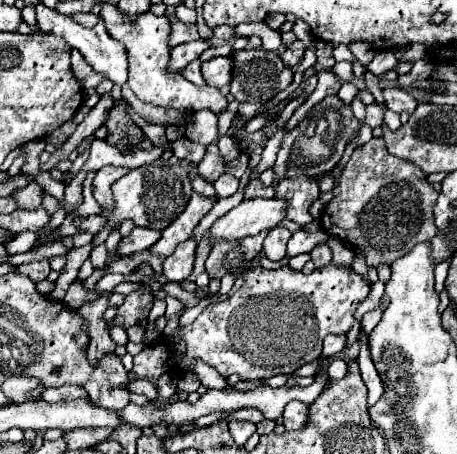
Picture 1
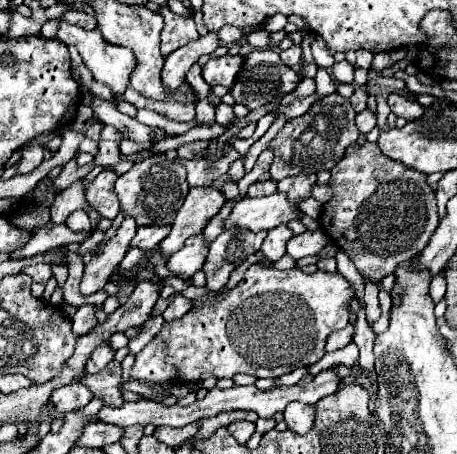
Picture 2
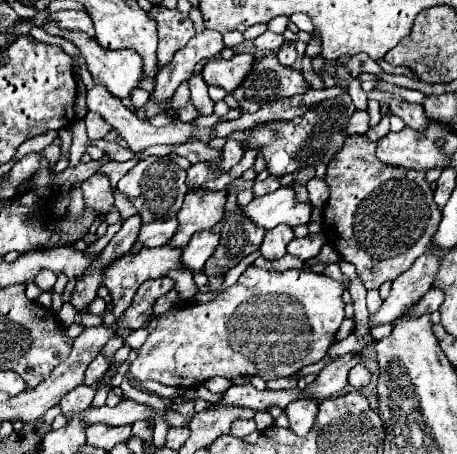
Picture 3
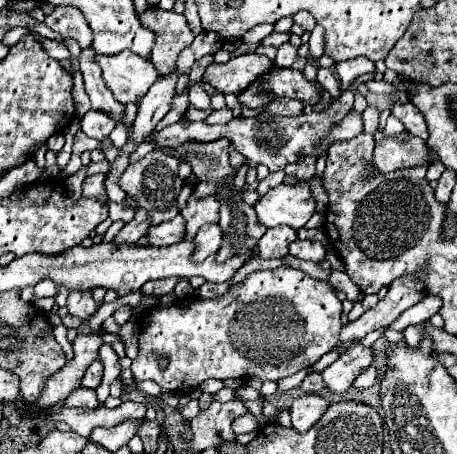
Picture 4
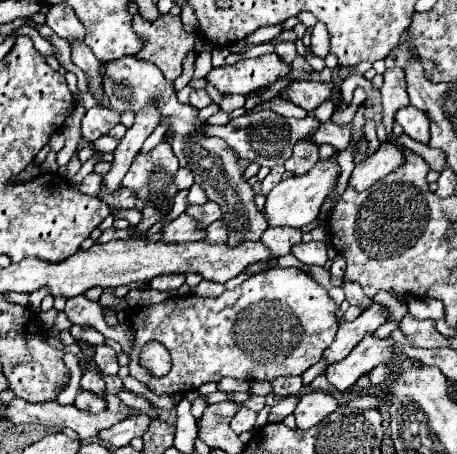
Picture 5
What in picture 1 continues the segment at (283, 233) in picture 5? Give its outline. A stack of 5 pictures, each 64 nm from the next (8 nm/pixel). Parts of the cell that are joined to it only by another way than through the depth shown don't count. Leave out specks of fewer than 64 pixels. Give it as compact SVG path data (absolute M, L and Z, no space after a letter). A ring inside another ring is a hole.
M276 226L268 232L266 240L264 240L264 252L266 252L266 258L270 258L272 262L276 260L282 260L286 256L286 242L292 234L284 228L284 226Z

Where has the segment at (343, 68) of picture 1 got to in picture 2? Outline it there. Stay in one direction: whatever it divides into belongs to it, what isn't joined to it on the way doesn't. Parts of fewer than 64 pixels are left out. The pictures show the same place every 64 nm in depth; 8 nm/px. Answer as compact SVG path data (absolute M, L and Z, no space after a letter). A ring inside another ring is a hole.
M343 60L336 62L332 68L332 74L337 82L353 83L354 81L354 67L352 64Z

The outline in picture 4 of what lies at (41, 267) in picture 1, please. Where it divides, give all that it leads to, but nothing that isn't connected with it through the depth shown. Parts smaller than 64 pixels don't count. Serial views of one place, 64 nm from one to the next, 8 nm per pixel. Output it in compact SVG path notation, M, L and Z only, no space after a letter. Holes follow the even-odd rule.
M40 280L40 284L34 286L34 294L36 294L36 298L56 296L56 284L52 284L50 280Z

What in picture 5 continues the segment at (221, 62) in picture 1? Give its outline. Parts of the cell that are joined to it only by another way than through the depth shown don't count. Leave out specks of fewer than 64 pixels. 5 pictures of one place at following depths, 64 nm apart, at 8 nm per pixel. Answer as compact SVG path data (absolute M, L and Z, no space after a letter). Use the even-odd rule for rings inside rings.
M266 54L258 58L242 58L232 66L212 68L206 76L222 94L242 94L274 84L290 72L290 64L284 64L276 54Z

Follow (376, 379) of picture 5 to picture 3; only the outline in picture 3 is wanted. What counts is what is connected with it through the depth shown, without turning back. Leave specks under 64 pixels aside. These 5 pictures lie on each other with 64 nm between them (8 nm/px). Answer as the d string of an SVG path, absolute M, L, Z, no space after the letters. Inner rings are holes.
M356 364L356 368L352 368L352 372L348 374L348 386L362 388L368 382L370 382L370 372L364 368L364 364Z

